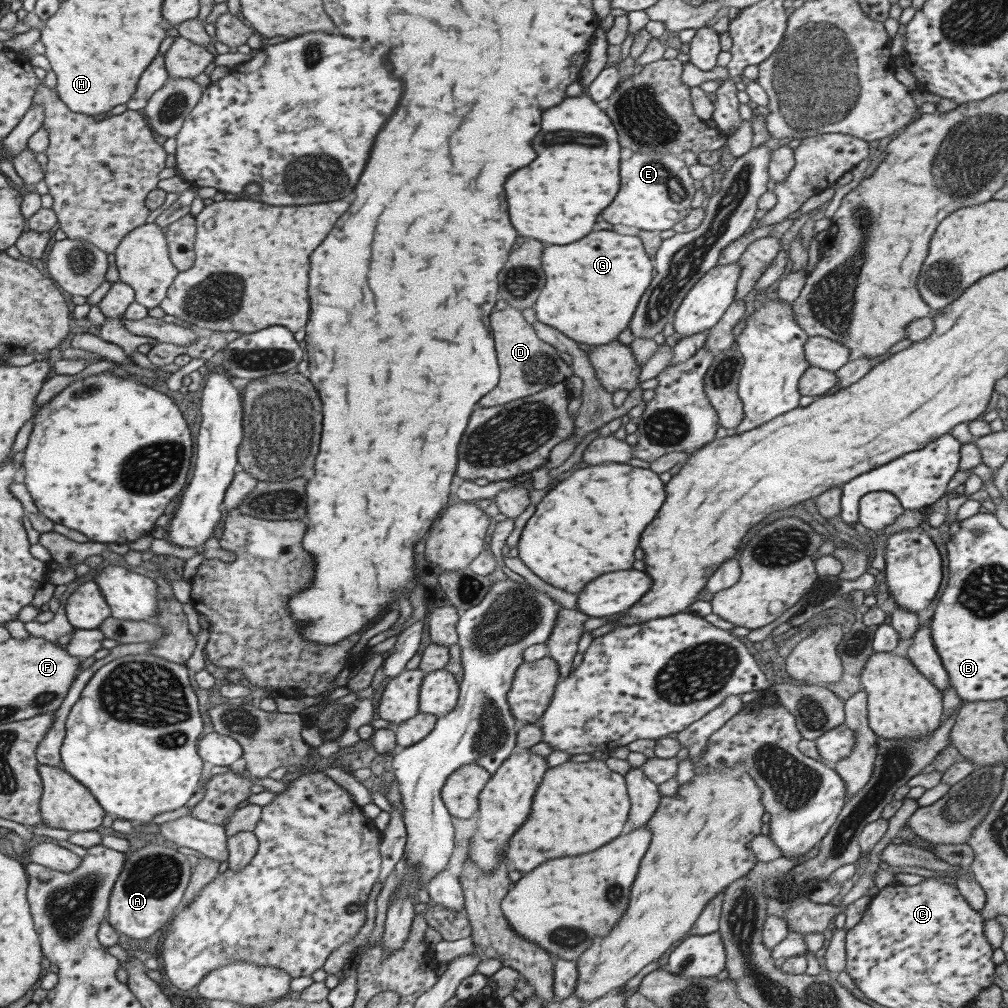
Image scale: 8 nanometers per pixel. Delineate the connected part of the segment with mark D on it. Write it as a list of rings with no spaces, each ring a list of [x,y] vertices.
[[[506,306],[505,310],[493,312],[489,316],[489,326],[495,342],[498,383],[493,390],[487,392],[487,396],[479,400],[479,406],[483,408],[499,406],[517,400],[517,397],[532,395],[552,384],[565,382],[572,375],[569,365],[559,357],[560,352],[557,352],[551,343],[539,340],[534,328],[523,319],[520,310]]]

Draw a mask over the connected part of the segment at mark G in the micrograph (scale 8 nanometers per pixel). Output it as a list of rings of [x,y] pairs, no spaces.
[[[611,230],[589,232],[575,244],[543,248],[541,256],[547,282],[533,304],[536,320],[573,342],[591,346],[615,340],[628,326],[654,272],[652,259],[637,235],[619,235]]]

